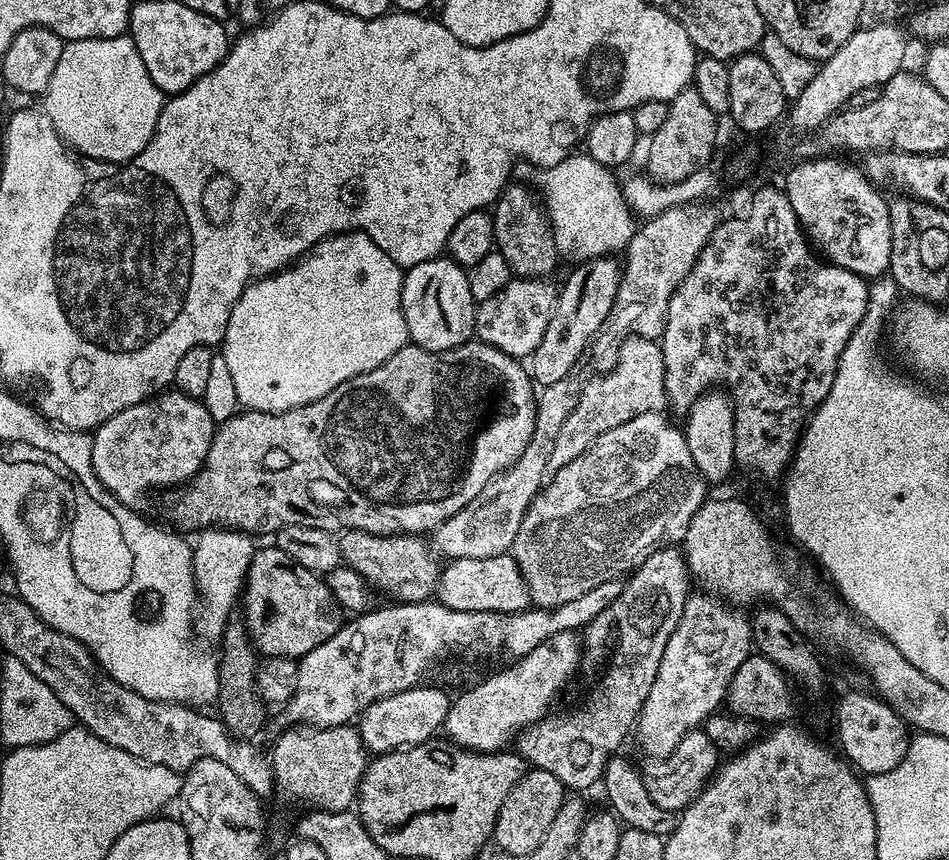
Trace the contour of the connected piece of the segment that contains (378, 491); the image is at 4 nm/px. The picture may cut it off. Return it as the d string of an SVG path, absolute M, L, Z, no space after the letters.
M475 338L469 340L467 344L441 352L431 352L409 342L404 345L402 350L398 350L398 354L390 354L390 358L386 358L386 362L382 362L382 366L342 382L337 388L330 390L330 394L326 394L314 402L291 408L285 412L237 411L228 420L226 427L217 427L214 438L210 442L210 450L206 454L204 465L200 471L179 490L169 491L165 495L169 496L164 500L164 516L169 520L167 523L176 530L184 530L180 528L203 530L209 526L219 525L223 521L220 520L223 516L229 516L230 519L237 520L237 522L232 522L242 526L243 531L249 534L257 534L256 532L272 534L286 527L287 524L295 524L297 529L304 526L314 526L318 530L326 530L333 534L339 534L346 528L361 528L383 536L431 533L439 524L446 522L446 518L458 514L458 510L462 510L462 506L466 506L471 500L478 498L478 486L482 486L472 484L478 480L468 482L470 476L468 476L468 472L464 472L466 460L462 458L462 464L460 464L456 448L454 450L450 448L450 408L464 408L464 406L470 406L470 402L474 402L474 400L484 400L488 396L488 392L492 392L492 388L502 378L506 378L508 374L520 376L524 367L525 365L517 357L508 356L502 350L489 344L482 344Z

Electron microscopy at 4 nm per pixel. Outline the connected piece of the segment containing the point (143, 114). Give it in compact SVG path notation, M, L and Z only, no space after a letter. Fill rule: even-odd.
M125 34L65 43L54 78L42 93L42 107L73 153L121 165L151 142L165 99L165 93L154 86L154 78L146 74L131 35Z

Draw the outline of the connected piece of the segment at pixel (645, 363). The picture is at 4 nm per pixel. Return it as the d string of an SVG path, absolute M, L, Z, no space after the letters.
M627 336L616 354L616 365L591 379L581 390L570 418L562 422L560 437L554 442L554 450L546 462L548 474L562 470L562 466L578 458L578 454L585 452L606 430L614 430L614 426L622 426L622 422L630 422L630 418L638 418L638 414L665 411L668 395L664 385L664 363L656 340Z

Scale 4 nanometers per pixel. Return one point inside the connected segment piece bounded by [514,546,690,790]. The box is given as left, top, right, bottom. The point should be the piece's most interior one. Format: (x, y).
(575, 748)

